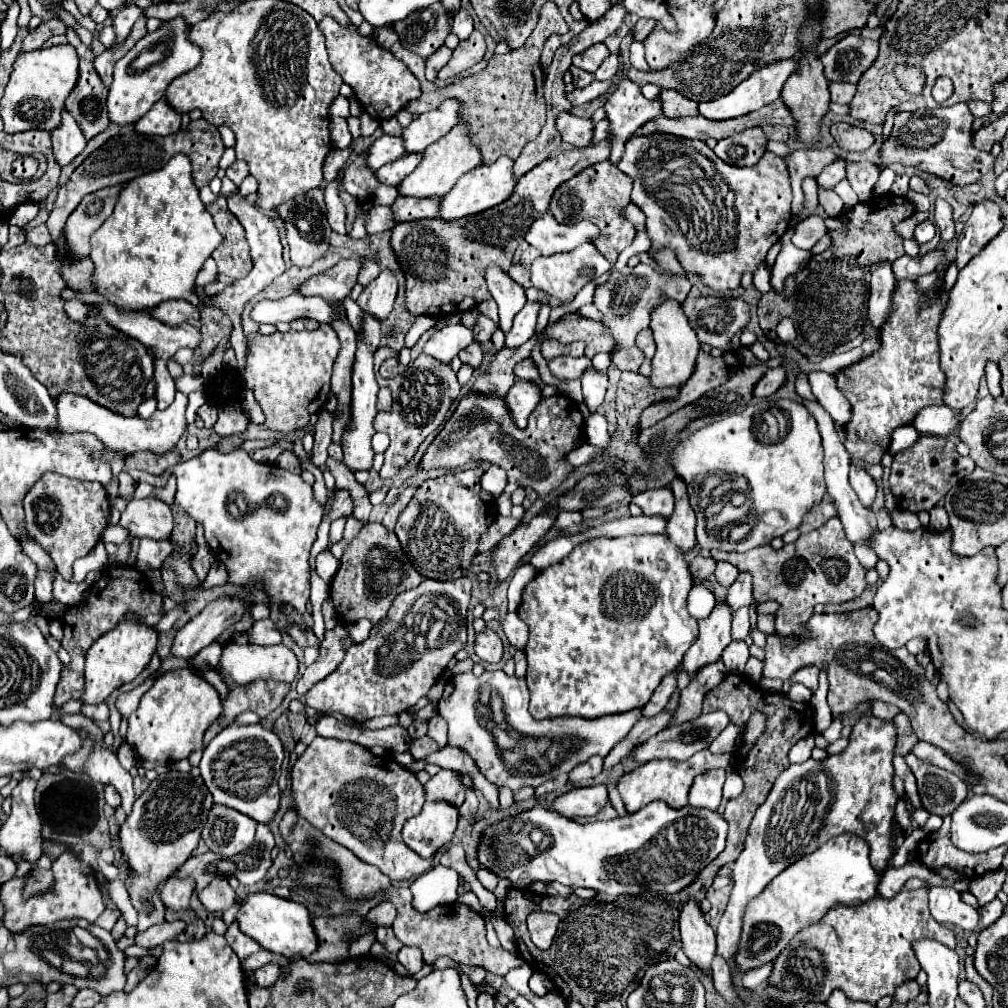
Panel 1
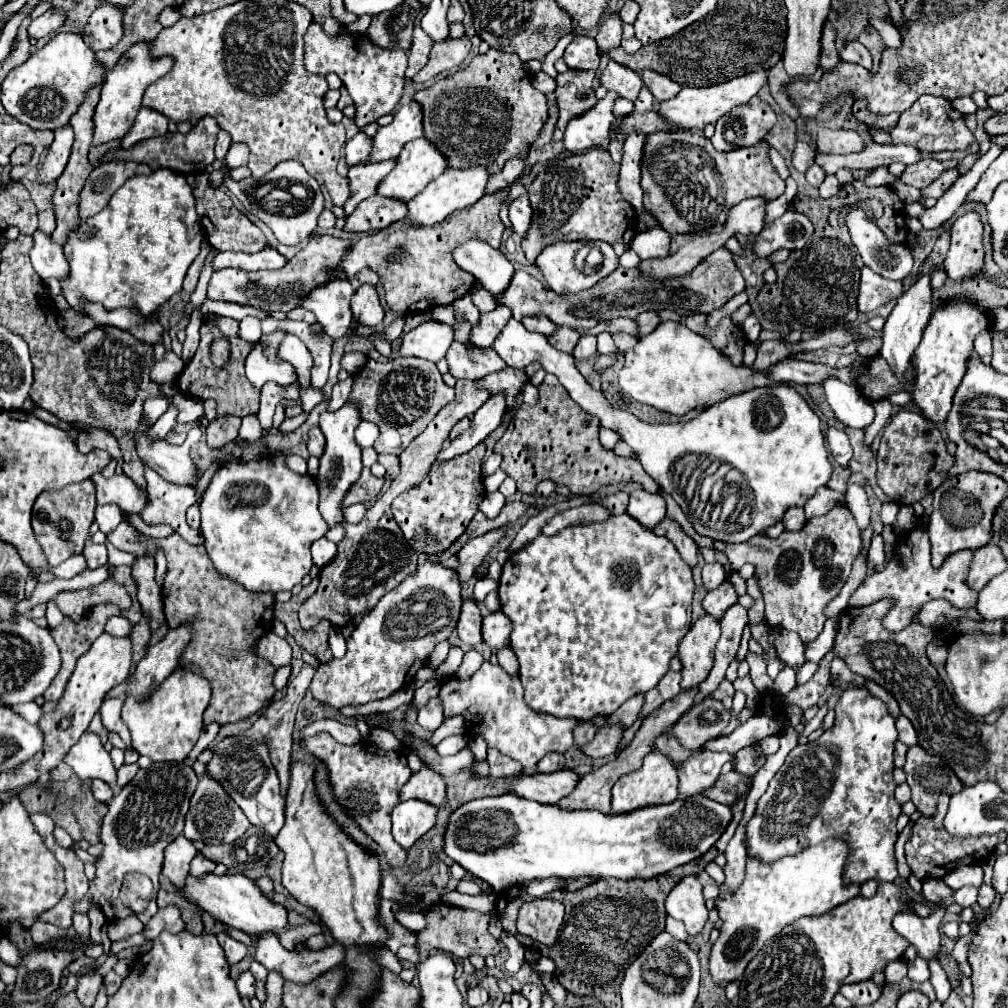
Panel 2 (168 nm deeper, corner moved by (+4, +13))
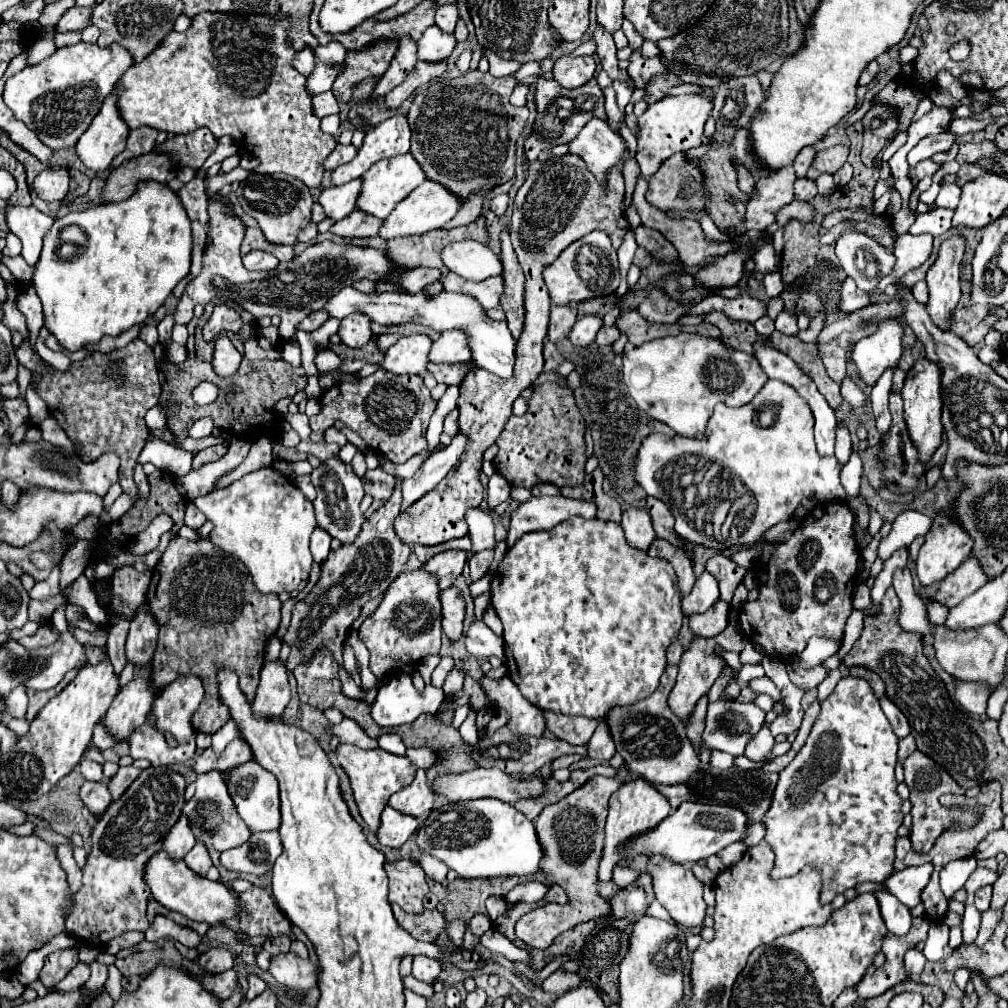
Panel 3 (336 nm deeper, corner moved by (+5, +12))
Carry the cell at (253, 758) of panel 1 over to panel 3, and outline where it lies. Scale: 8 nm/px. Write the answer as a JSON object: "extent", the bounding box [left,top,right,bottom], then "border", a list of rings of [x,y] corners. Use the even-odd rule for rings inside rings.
{"extent":[228,761,280,833],"border":[[[248,761],[242,765],[236,765],[228,771],[228,791],[230,797],[238,809],[238,815],[248,825],[252,833],[256,831],[276,831],[280,827],[280,793],[278,793],[278,781],[276,777],[262,769],[262,765]]]}

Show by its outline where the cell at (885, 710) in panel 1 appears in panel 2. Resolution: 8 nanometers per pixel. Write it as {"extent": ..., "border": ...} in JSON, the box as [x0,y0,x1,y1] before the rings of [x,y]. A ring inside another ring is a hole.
{"extent":[831,658,865,688],"border":[[[833,658],[833,662],[831,662],[831,676],[835,678],[835,686],[837,684],[855,684],[855,686],[861,686],[861,688],[865,686],[865,678],[855,676],[841,658]]]}

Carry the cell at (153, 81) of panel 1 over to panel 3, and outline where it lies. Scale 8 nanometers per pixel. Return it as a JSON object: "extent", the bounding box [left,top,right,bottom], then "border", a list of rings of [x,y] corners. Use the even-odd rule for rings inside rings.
{"extent":[76,91,130,171],"border":[[[112,91],[110,97],[102,103],[90,127],[76,143],[78,157],[92,171],[104,171],[112,163],[112,159],[126,147],[130,129],[122,121],[122,113],[116,107],[118,93]]]}

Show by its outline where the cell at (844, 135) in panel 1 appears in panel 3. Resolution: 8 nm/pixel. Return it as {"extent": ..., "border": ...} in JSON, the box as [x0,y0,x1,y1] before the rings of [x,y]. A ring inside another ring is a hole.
{"extent":[806,145,850,179],"border":[[[834,145],[834,147],[830,147],[830,149],[818,151],[806,177],[816,179],[816,177],[818,177],[820,173],[824,173],[824,171],[828,171],[828,173],[838,171],[838,169],[846,163],[848,153],[850,153],[850,147],[848,147],[848,145]]]}

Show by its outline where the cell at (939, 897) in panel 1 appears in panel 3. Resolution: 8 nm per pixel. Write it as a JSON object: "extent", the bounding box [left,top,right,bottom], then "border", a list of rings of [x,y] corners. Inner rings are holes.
{"extent":[964,869,998,903],"border":[[[976,869],[974,873],[972,873],[972,877],[966,881],[966,885],[964,885],[964,889],[966,889],[966,903],[972,903],[974,901],[974,895],[976,895],[976,891],[980,889],[980,887],[984,887],[984,885],[988,885],[988,883],[994,883],[998,879],[998,873],[994,873],[994,871],[988,871],[988,869]]]}

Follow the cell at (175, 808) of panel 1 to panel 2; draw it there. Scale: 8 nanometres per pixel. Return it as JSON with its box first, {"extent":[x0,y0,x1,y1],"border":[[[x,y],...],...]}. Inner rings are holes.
{"extent":[73,762,199,924],"border":[[[157,762],[145,770],[141,768],[135,774],[135,778],[127,786],[123,786],[117,796],[109,800],[107,804],[109,812],[103,818],[101,834],[99,834],[103,852],[95,862],[95,868],[97,868],[95,880],[89,882],[87,894],[73,904],[73,912],[87,914],[91,910],[91,904],[97,904],[107,920],[119,920],[119,918],[131,916],[133,912],[119,902],[121,878],[127,872],[141,872],[149,876],[155,886],[153,898],[147,910],[137,914],[137,918],[143,924],[149,922],[149,918],[157,912],[155,894],[159,890],[157,880],[163,866],[163,850],[167,848],[167,844],[171,844],[171,840],[175,840],[175,836],[183,832],[189,798],[191,798],[191,792],[195,792],[197,782],[199,782],[199,776],[185,762]]]}

